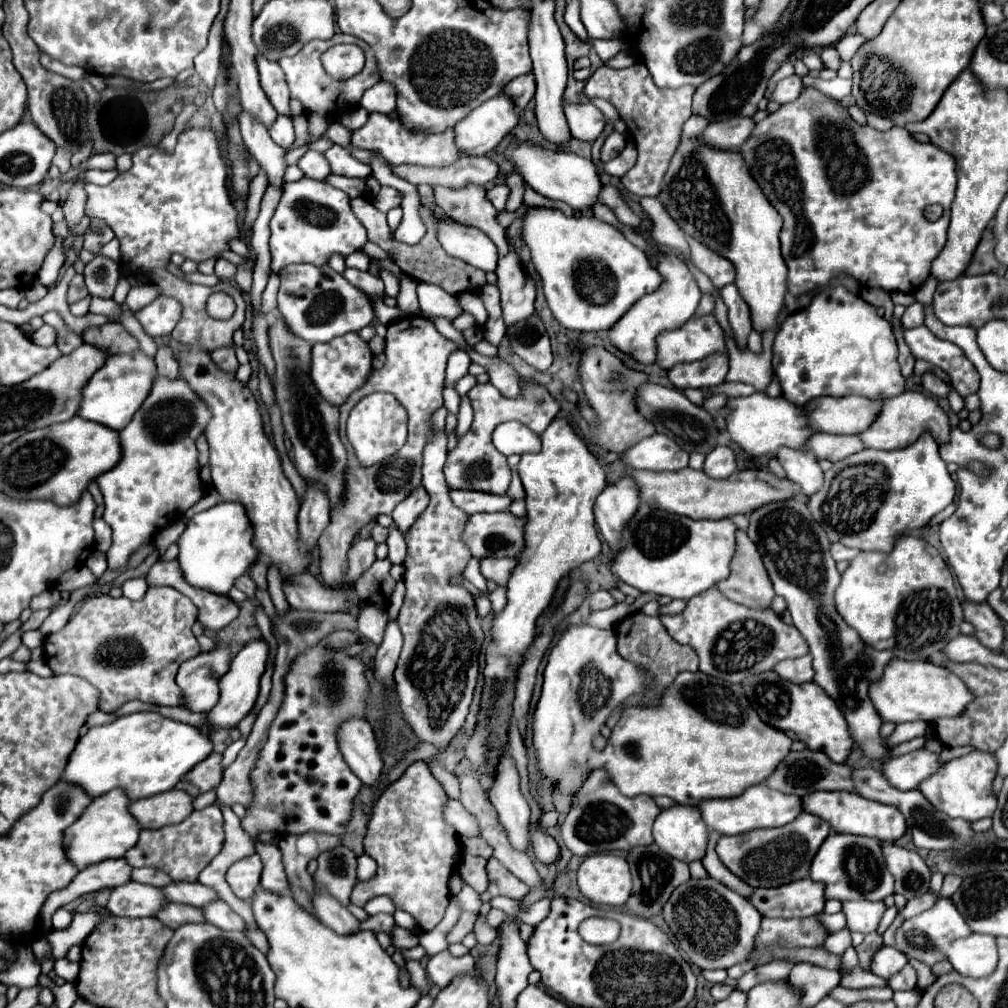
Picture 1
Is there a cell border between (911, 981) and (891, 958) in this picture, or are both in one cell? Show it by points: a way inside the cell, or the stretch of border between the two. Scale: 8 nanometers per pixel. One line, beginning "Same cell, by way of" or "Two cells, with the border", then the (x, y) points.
Two cells, with the border (887, 980), (889, 977), (894, 976), (895, 973), (901, 971), (901, 969), (903, 969), (903, 967), (905, 967), (905, 965), (908, 964)

